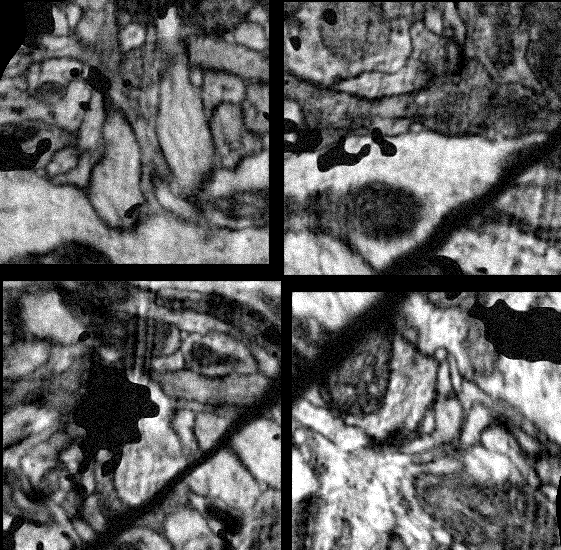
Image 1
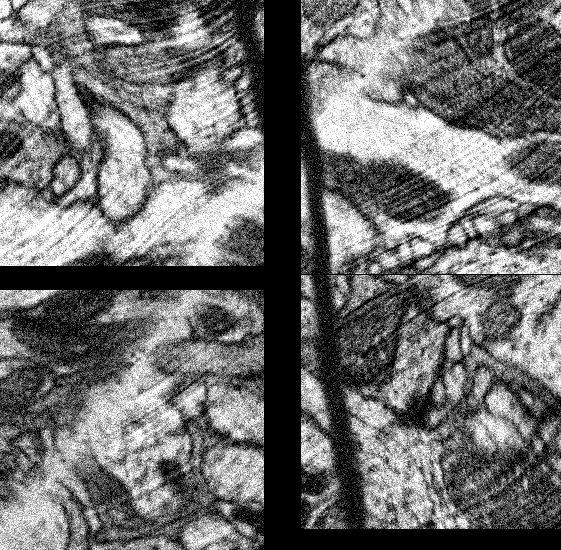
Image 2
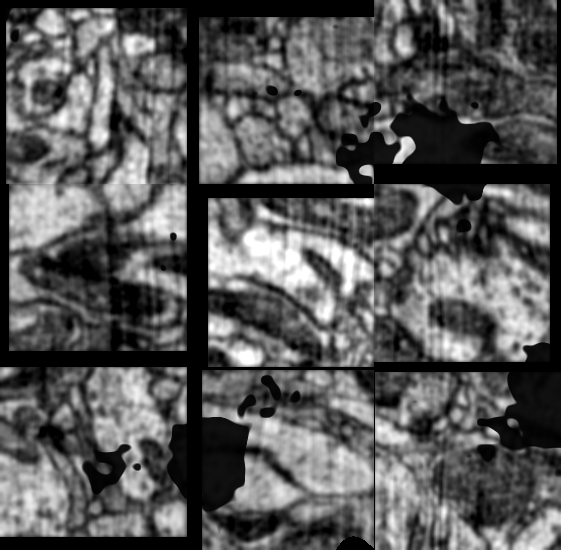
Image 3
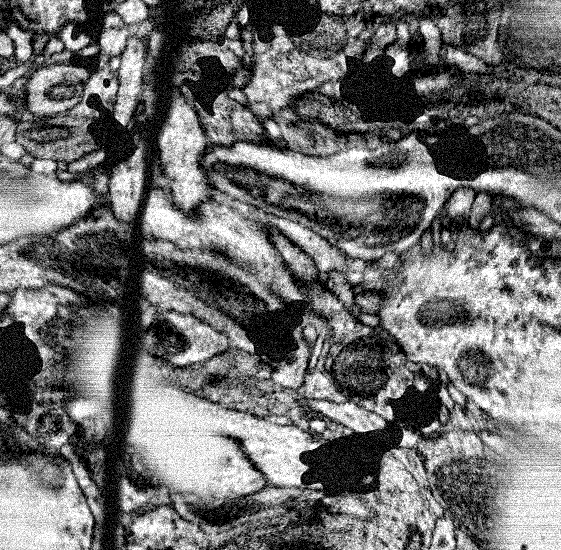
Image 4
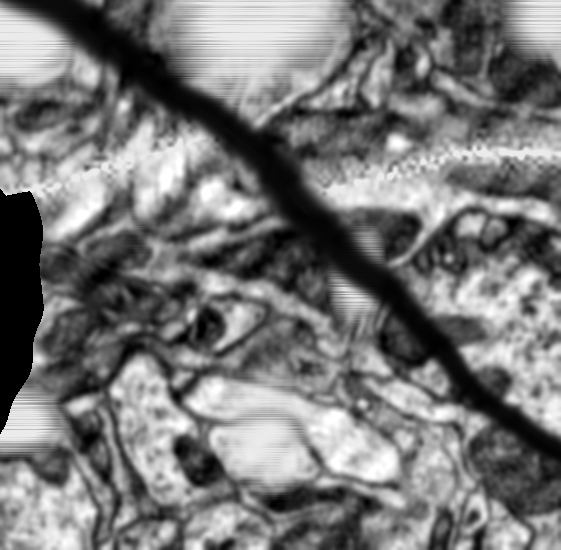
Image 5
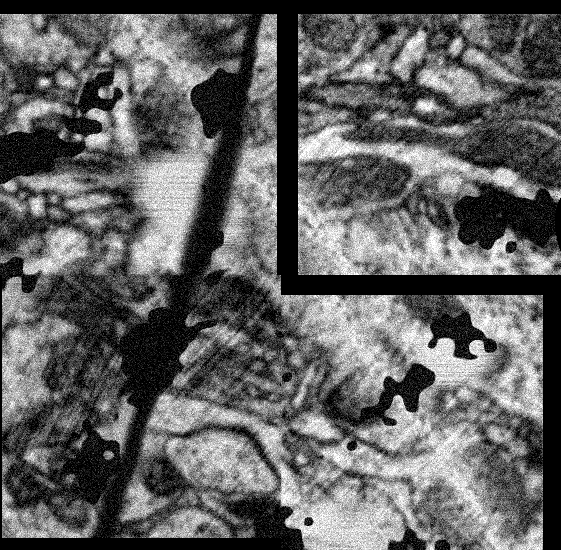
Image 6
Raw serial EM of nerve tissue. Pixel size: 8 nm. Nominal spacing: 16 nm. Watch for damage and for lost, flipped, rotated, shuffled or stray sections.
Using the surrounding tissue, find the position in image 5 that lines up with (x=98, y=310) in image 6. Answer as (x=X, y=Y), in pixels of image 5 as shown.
(x=105, y=283)

